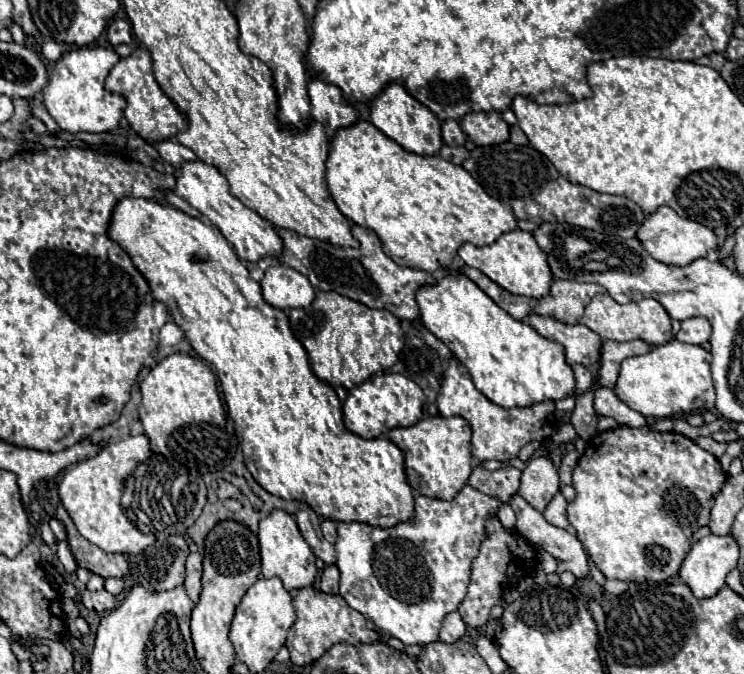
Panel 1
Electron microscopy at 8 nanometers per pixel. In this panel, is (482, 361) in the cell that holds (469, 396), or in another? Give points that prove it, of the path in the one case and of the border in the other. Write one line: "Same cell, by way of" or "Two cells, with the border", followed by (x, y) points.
Two cells, with the border (453, 357), (456, 357), (468, 368), (474, 386), (486, 398), (504, 408), (526, 407), (532, 406), (536, 402), (542, 402), (542, 400), (553, 400)

